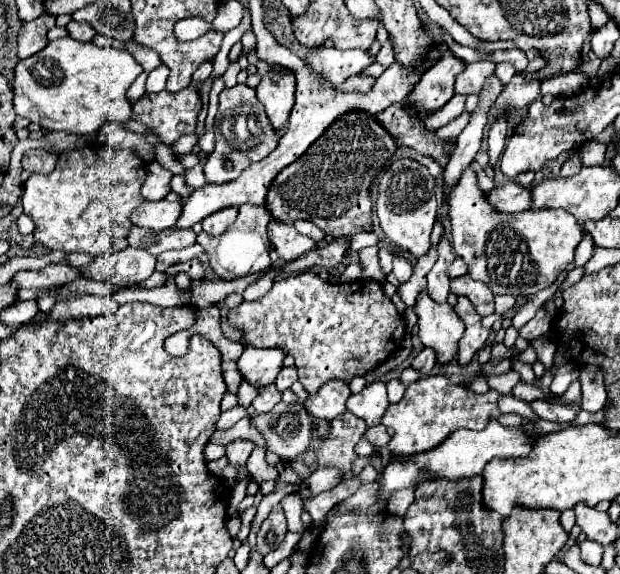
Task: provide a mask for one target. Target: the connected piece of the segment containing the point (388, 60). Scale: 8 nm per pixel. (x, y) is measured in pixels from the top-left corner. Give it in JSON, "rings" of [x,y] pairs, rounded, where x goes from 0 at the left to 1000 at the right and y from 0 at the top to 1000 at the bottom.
{"rings":[[[631,71],[618,75],[615,89],[608,92],[608,106],[611,106],[618,117],[627,117],[627,113],[637,106],[637,99],[634,99],[634,89],[631,89]]]}

